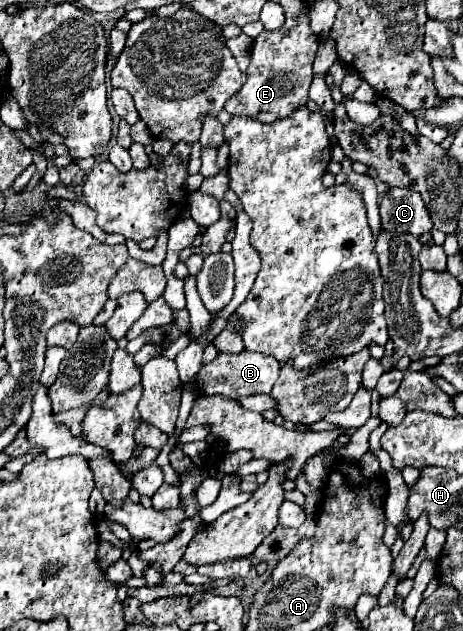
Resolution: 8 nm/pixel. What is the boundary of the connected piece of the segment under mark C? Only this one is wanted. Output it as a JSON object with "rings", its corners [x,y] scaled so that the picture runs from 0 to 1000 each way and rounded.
{"rings":[[[840,298],[819,323],[823,358],[844,371],[909,374],[935,361],[909,307],[875,298]]]}

